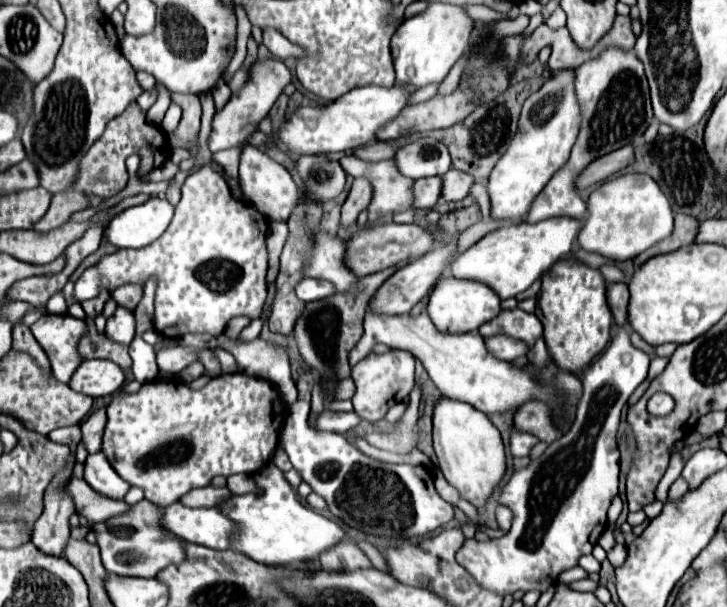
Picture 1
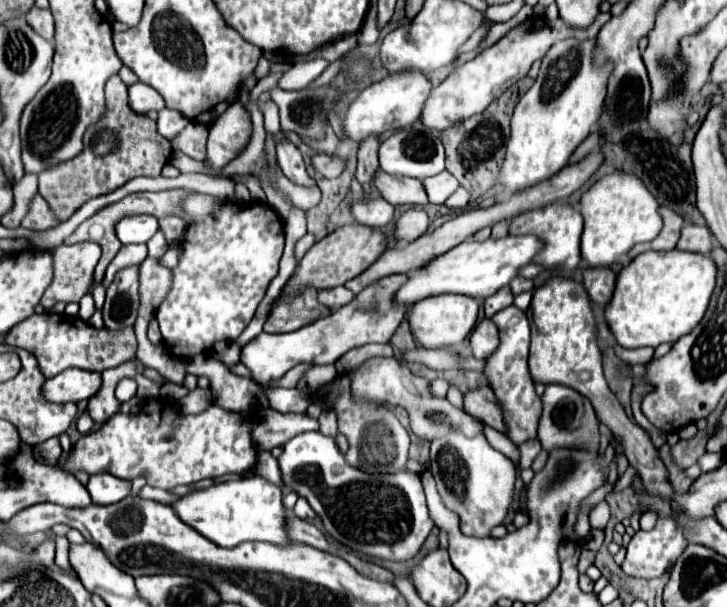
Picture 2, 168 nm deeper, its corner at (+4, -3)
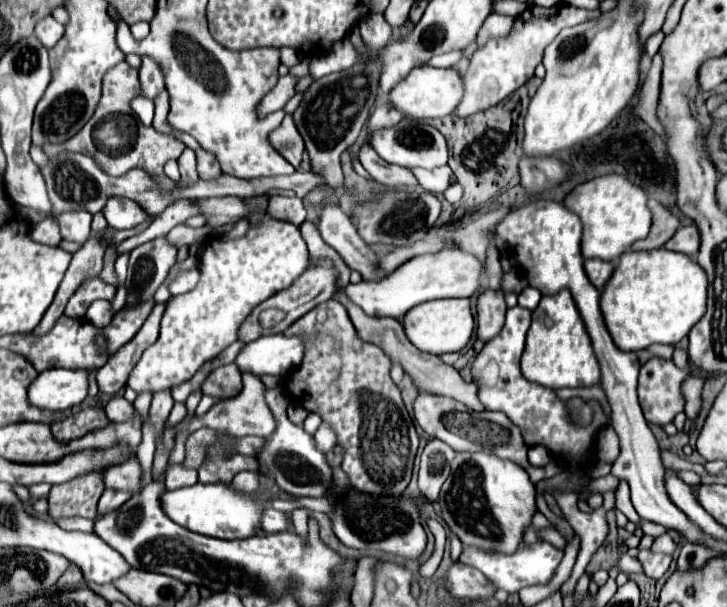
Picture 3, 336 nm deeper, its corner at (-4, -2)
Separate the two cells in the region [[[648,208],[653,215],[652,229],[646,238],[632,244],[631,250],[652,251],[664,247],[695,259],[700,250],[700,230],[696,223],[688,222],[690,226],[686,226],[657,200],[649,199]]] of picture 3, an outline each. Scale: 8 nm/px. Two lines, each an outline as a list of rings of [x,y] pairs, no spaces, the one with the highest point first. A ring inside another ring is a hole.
[[[649,199],[648,208],[653,215],[652,229],[646,238],[632,244],[632,251],[652,251],[664,247],[664,244],[667,244],[668,240],[675,236],[683,223],[682,219],[674,216],[670,209],[657,200]]]
[[[688,222],[688,224],[690,226],[682,223],[675,236],[672,236],[671,240],[664,244],[664,248],[670,251],[682,252],[682,254],[687,254],[687,256],[695,259],[700,250],[700,230],[696,223]]]

